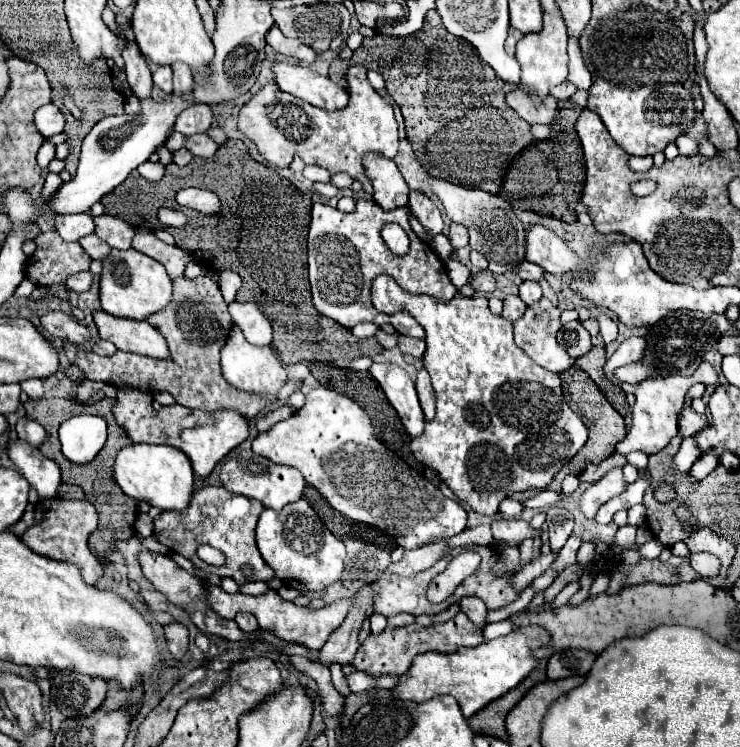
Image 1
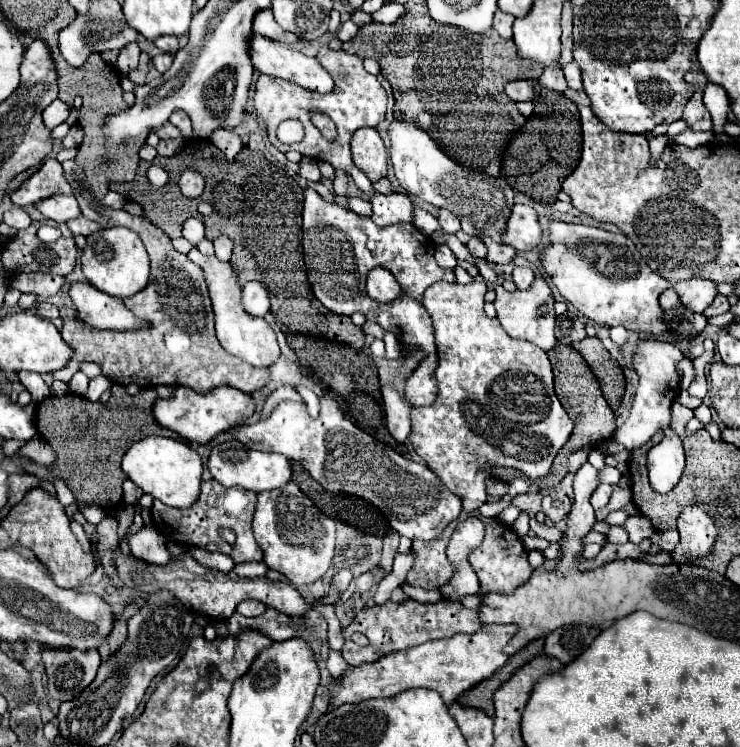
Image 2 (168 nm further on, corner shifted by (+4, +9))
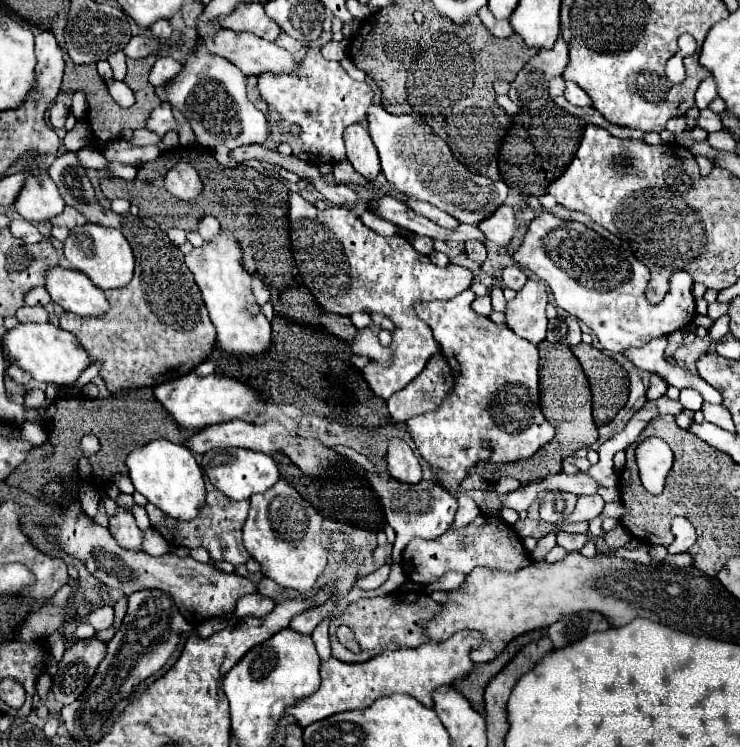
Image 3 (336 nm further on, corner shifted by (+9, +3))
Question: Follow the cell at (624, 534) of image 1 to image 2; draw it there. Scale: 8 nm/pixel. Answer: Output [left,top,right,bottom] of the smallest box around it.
[607,527,627,545]

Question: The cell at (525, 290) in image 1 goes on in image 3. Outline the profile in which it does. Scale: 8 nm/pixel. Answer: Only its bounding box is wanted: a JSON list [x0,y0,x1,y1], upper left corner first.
[502,267,526,291]

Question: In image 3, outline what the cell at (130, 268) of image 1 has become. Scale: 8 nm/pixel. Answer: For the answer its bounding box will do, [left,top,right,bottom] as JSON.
[64,223,134,289]

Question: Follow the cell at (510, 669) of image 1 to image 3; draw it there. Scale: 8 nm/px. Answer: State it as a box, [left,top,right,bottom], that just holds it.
[286,631,480,727]

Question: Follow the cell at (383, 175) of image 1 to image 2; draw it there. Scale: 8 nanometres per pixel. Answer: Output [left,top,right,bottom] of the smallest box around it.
[351,127,389,181]

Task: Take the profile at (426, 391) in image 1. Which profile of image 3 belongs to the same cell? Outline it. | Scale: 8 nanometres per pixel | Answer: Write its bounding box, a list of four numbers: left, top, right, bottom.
[388,353,452,423]

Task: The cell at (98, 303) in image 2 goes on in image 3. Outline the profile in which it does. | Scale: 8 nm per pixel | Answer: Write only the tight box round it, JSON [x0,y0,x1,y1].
[46,265,108,317]

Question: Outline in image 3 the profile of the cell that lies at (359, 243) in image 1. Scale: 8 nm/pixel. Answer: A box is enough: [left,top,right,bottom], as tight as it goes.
[288,193,474,399]

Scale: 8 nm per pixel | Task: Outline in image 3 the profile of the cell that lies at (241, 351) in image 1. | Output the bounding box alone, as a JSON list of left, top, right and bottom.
[186,231,270,355]

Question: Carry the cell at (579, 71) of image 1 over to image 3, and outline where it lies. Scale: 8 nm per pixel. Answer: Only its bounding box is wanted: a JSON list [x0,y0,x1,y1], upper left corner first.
[564,81,592,107]

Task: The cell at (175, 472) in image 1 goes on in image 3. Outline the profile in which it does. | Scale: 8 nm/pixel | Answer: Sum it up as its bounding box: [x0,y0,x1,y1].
[126,439,206,521]

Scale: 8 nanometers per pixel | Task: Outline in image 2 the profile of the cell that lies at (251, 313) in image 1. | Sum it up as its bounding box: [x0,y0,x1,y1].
[241,281,269,317]

